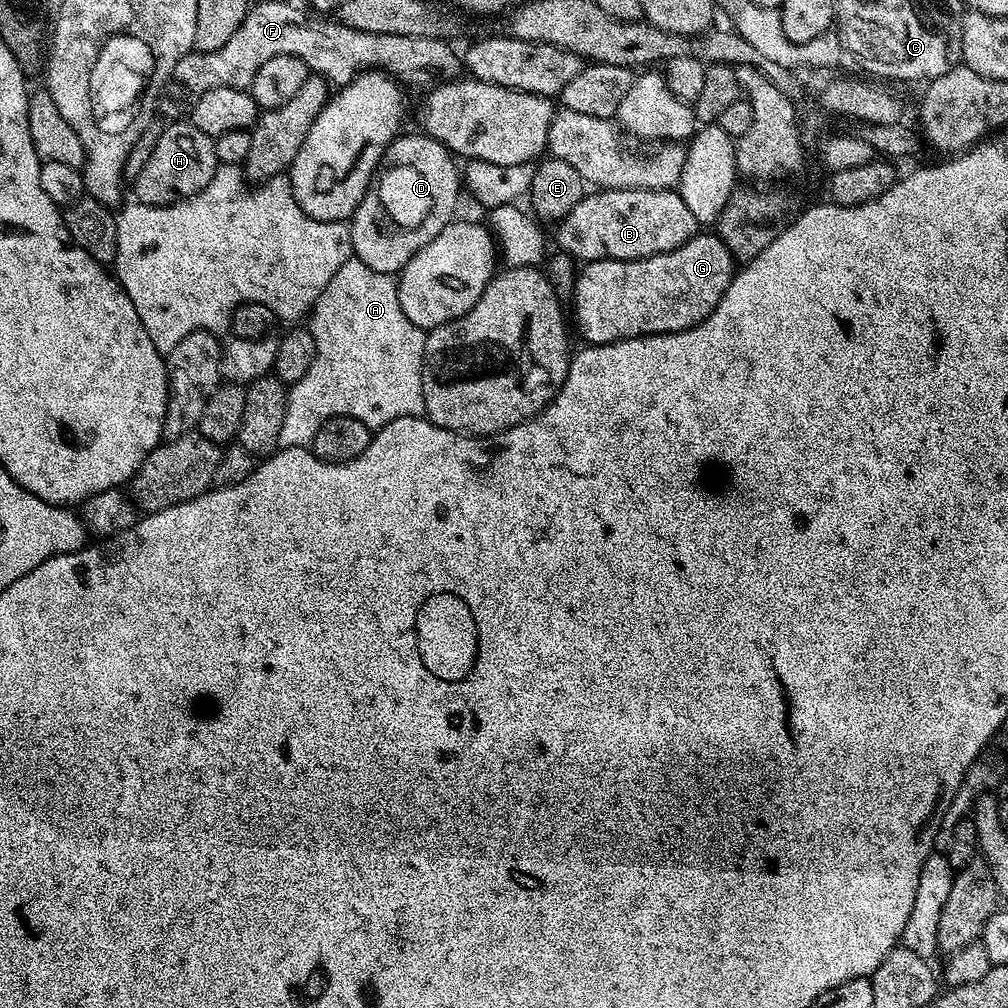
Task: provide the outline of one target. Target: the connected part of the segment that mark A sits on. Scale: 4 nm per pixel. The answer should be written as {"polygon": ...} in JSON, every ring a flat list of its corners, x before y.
{"polygon":[[348,260,334,274,330,286,322,290,310,313,310,331,316,343,316,357,306,370,306,378,288,389,286,422,282,422,281,445,285,448,308,448,318,430,335,416,358,418,367,428,379,430,398,418,423,417,425,329,406,318,398,298,398,283,389,273,370,270,366,262]]}

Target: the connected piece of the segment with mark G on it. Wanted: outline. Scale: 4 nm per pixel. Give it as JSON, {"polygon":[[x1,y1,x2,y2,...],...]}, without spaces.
{"polygon":[[697,234,692,236,682,246,678,246,669,252,663,252,657,256,651,256,645,260,589,260,579,269,578,277,575,279,574,297,576,296,576,324,580,327,580,332,585,336,589,345,613,344,619,340,629,340,635,336,661,336,663,332,681,332,687,328,693,328,702,323,703,320,722,302,726,290,730,286,733,276,738,271,737,261,734,259,732,251,726,246,726,242,720,240,719,235,703,236]]}

